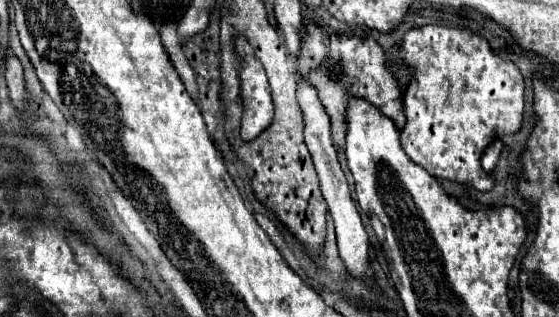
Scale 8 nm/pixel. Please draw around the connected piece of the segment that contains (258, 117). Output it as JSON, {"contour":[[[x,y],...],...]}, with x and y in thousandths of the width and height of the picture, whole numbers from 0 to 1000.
{"contour":[[[429,110],[422,117],[422,161],[433,186],[429,218],[429,274],[436,312],[436,363],[433,363],[433,438],[451,445],[458,438],[487,382],[490,338],[483,312],[483,268],[476,249],[476,224],[469,199],[454,186],[447,142]]]}

